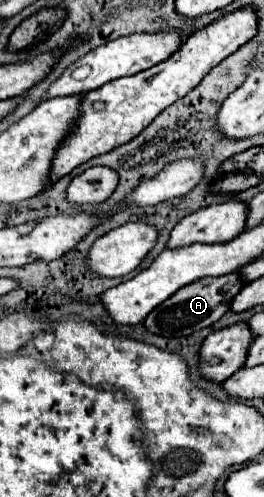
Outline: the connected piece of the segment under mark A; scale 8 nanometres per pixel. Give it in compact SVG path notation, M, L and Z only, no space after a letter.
M238 272L216 276L216 278L214 276L200 278L194 284L188 284L188 286L180 288L166 302L162 302L158 308L154 308L148 314L148 318L144 320L144 324L154 334L188 336L188 334L196 332L196 330L202 330L202 328L214 324L216 320L220 320L230 310L230 304L234 300L234 296L242 290L242 286L244 286L244 280L240 278Z

